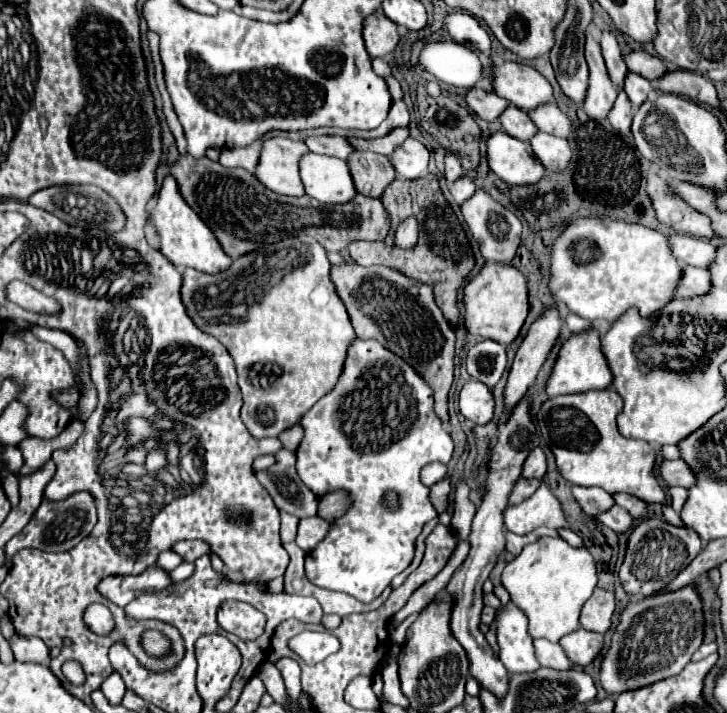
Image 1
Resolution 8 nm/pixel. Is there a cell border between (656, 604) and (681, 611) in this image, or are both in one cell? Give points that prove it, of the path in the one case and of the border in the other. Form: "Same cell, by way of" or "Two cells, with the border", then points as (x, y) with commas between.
Same cell, by way of (669, 599)

